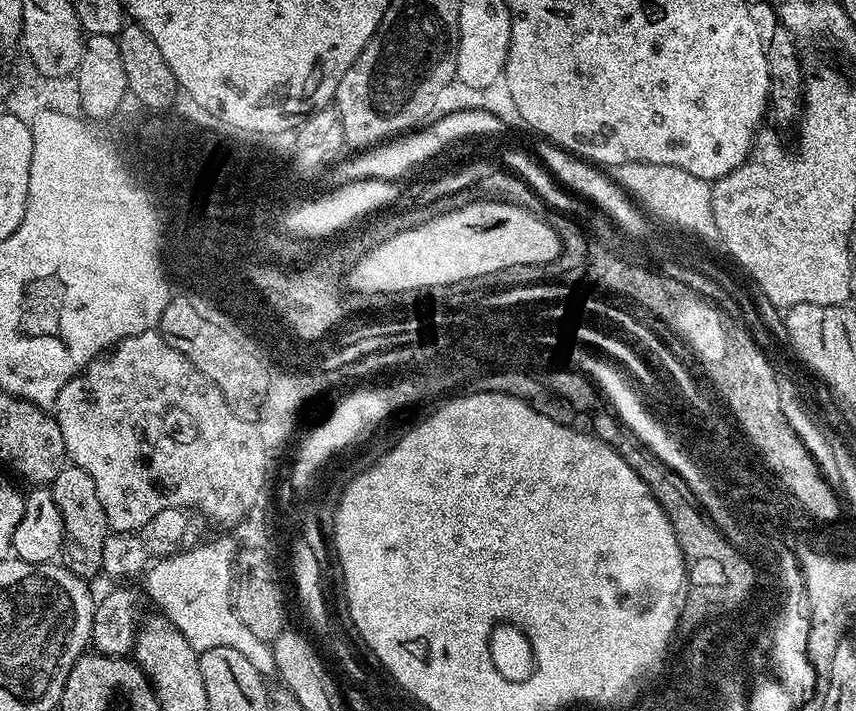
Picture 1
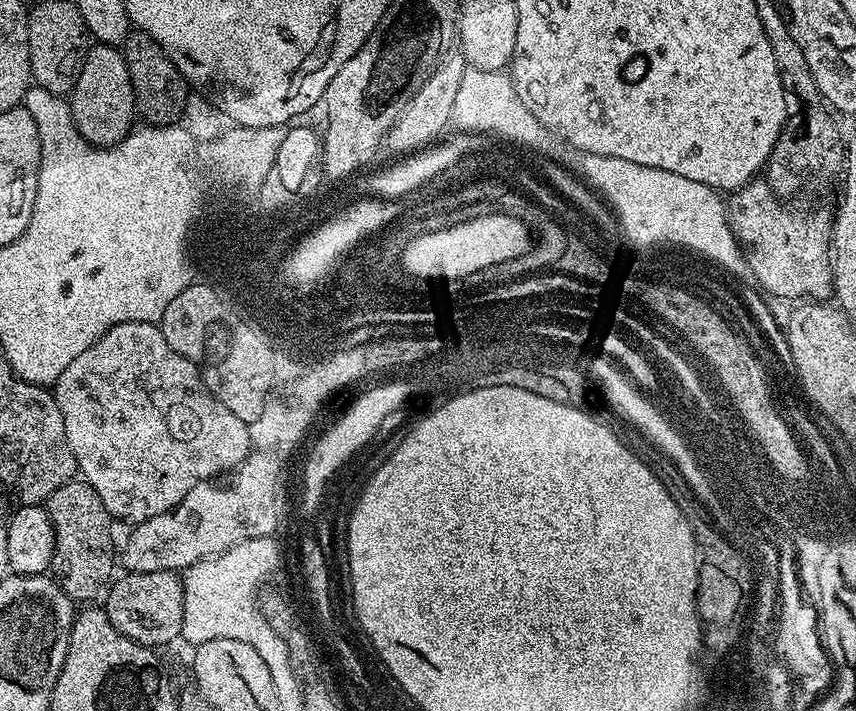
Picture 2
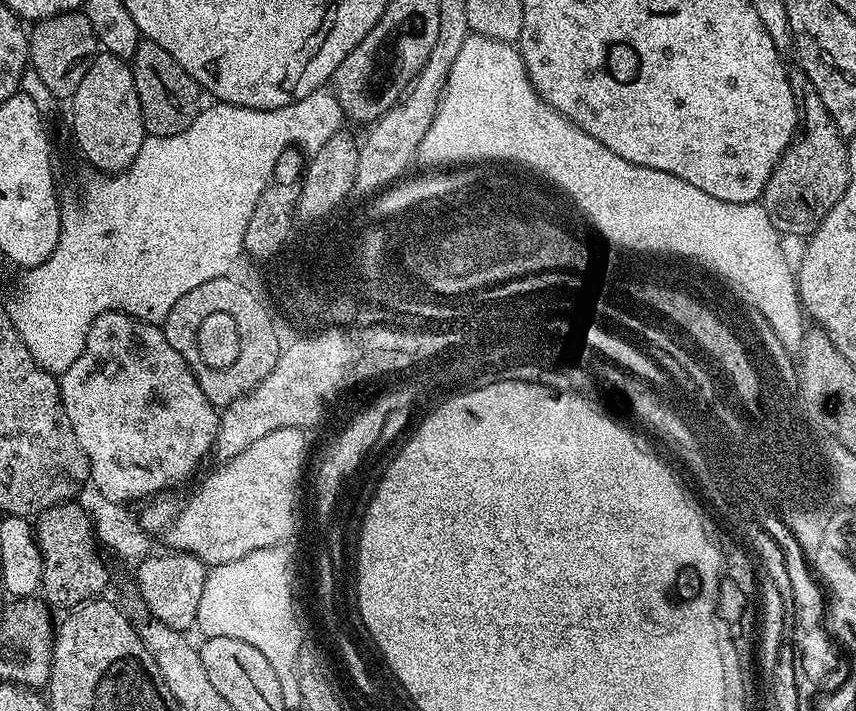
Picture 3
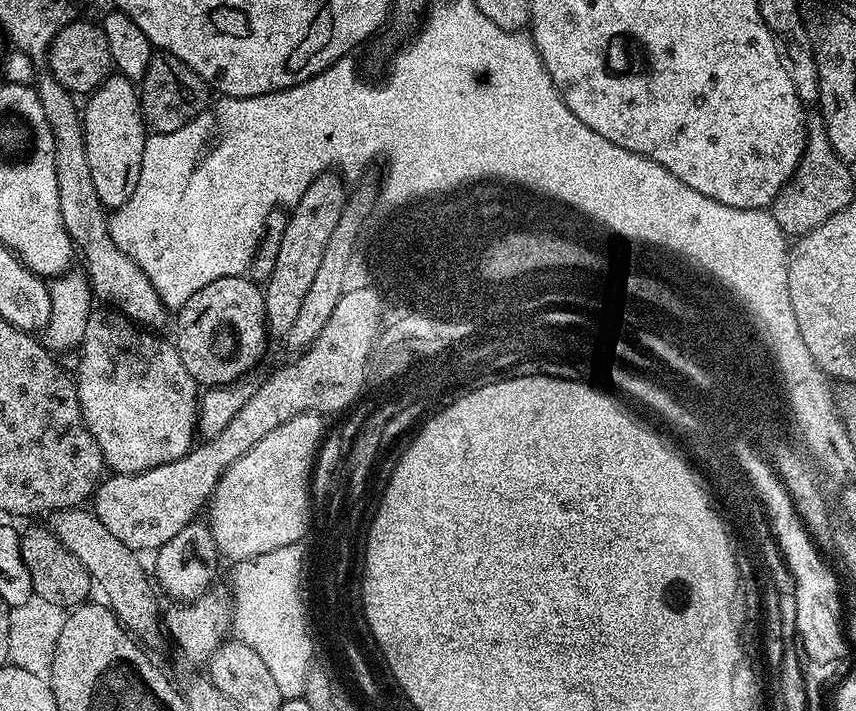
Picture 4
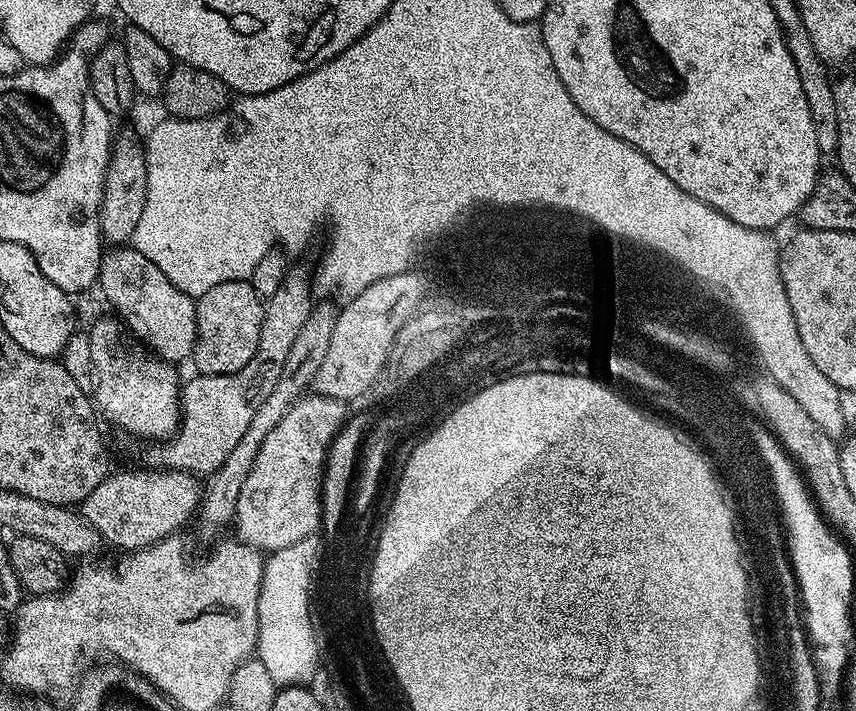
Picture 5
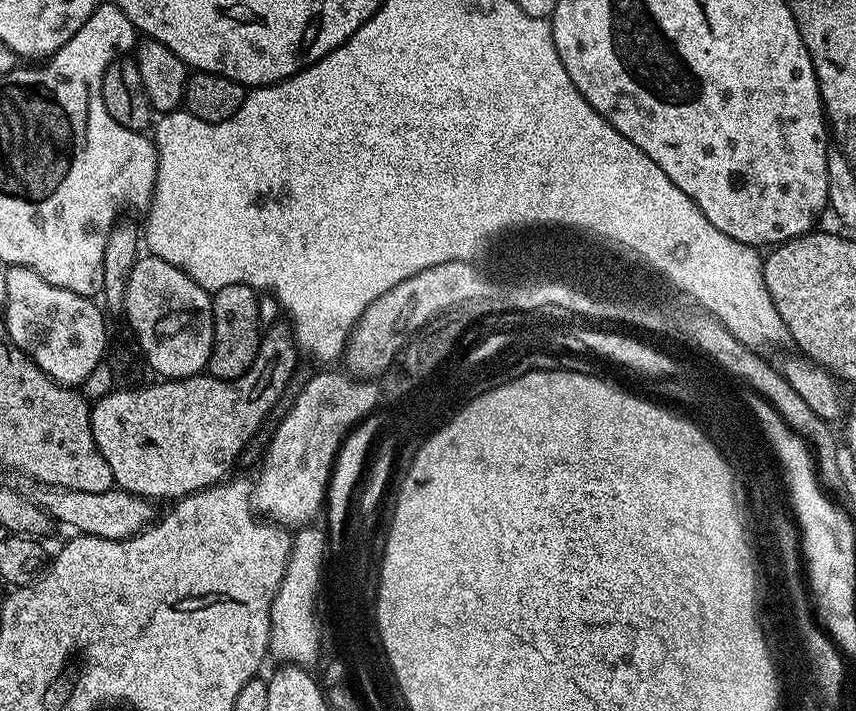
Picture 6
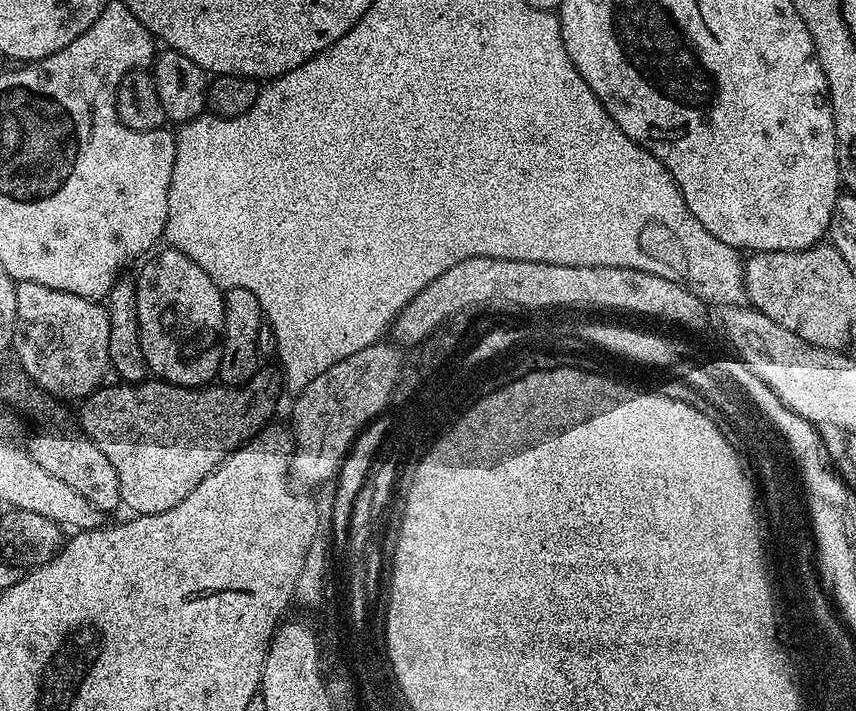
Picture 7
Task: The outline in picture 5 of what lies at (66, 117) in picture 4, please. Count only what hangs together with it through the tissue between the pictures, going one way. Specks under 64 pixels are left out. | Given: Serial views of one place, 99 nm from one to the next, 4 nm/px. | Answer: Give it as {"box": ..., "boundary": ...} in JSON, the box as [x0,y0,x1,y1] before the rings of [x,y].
{"box":[98,246,196,361],"boundary":[[[116,246],[100,258],[98,289],[108,299],[113,313],[129,332],[162,360],[187,361],[196,341],[196,304],[186,296],[146,254],[128,246]]]}

